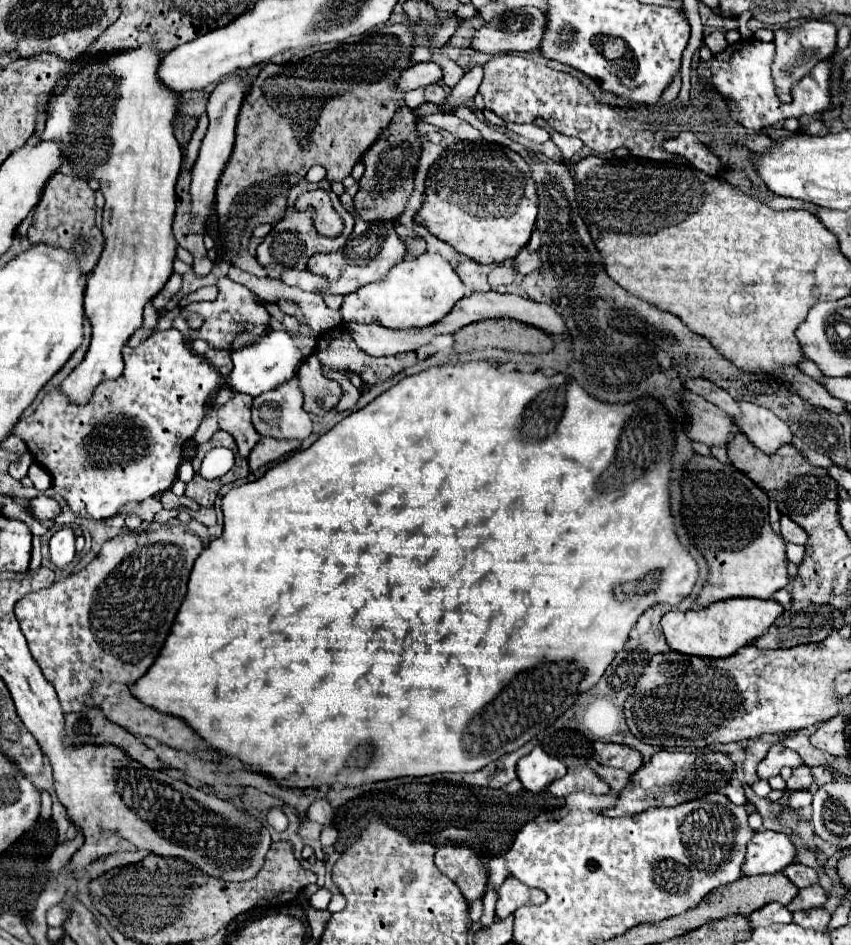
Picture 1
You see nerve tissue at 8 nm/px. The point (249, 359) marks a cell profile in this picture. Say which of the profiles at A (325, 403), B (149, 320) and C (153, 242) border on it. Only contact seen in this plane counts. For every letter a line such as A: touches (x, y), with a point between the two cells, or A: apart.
A: touches (300, 364)
B: apart
C: apart

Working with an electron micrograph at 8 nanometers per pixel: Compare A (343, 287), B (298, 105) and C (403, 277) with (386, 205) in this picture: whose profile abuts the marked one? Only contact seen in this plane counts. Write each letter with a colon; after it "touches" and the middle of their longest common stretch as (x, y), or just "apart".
A: touches (376, 221)
B: touches (380, 133)
C: apart

